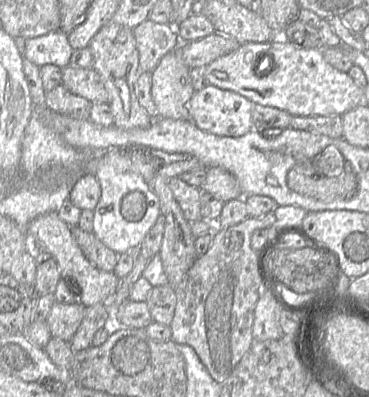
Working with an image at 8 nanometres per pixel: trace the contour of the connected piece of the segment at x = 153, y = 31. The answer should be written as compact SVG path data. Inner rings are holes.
M147 19L132 30L142 72L150 73L164 55L182 43L172 24L159 24Z

